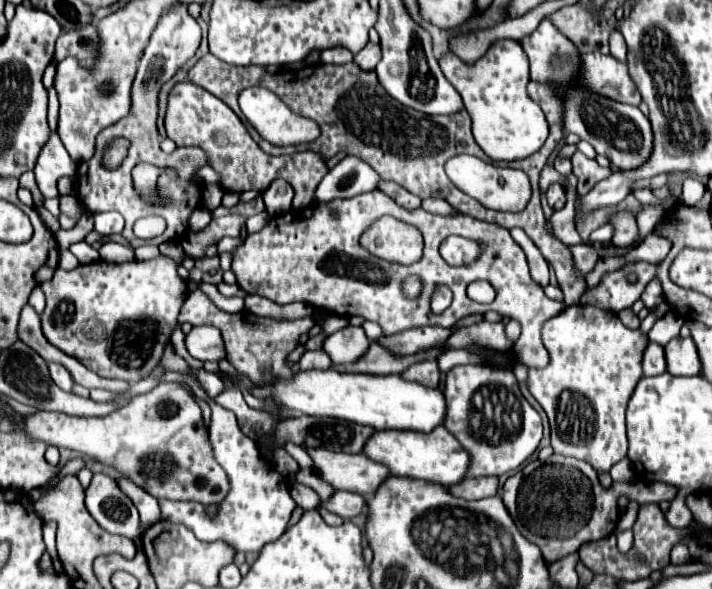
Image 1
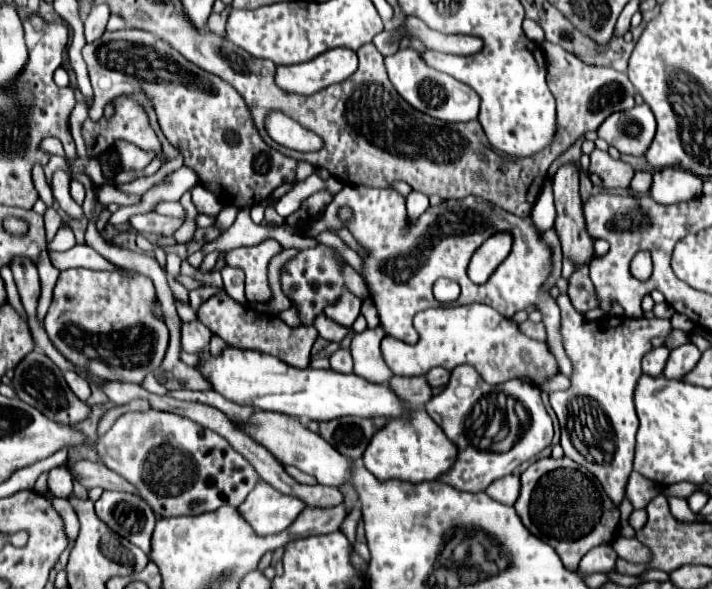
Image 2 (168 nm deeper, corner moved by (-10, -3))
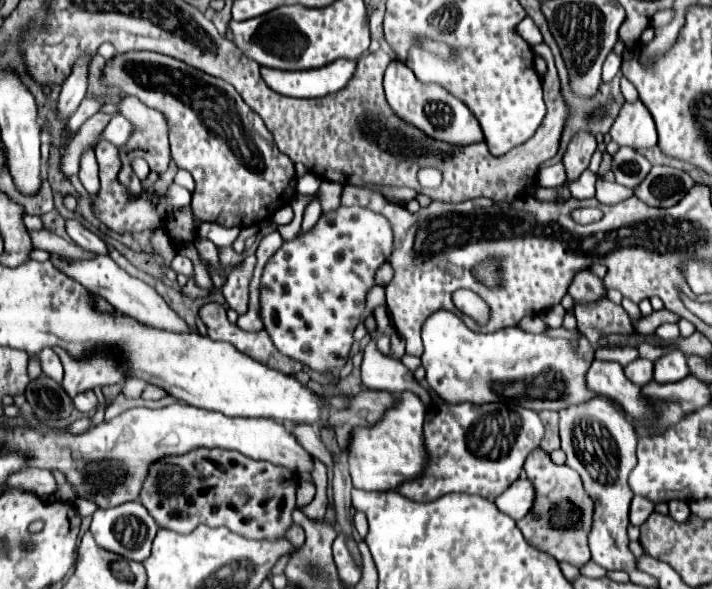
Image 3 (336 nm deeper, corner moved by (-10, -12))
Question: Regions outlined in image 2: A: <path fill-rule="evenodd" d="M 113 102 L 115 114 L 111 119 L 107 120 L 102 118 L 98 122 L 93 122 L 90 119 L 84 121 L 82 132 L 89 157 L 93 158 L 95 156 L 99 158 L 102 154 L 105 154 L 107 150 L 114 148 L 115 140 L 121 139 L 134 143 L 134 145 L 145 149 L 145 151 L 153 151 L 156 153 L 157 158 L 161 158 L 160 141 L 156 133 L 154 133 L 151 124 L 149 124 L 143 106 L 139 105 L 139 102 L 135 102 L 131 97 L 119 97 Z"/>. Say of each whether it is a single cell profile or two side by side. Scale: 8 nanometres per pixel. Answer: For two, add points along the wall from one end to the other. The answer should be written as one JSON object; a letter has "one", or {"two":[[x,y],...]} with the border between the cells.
{"A":"one"}

